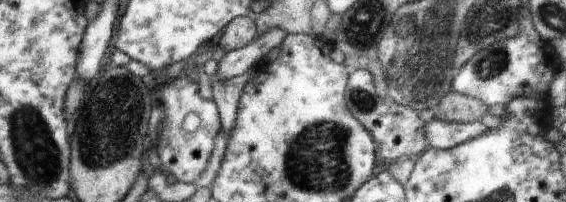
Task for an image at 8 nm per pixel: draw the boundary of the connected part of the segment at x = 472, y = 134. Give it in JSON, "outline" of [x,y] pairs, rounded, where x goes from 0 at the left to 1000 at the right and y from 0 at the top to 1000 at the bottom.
{"outline":[[[770,579],[756,614],[751,614],[751,688],[758,733],[793,743],[822,713],[829,693],[864,653],[850,604],[839,609],[793,609],[779,604]]]}

